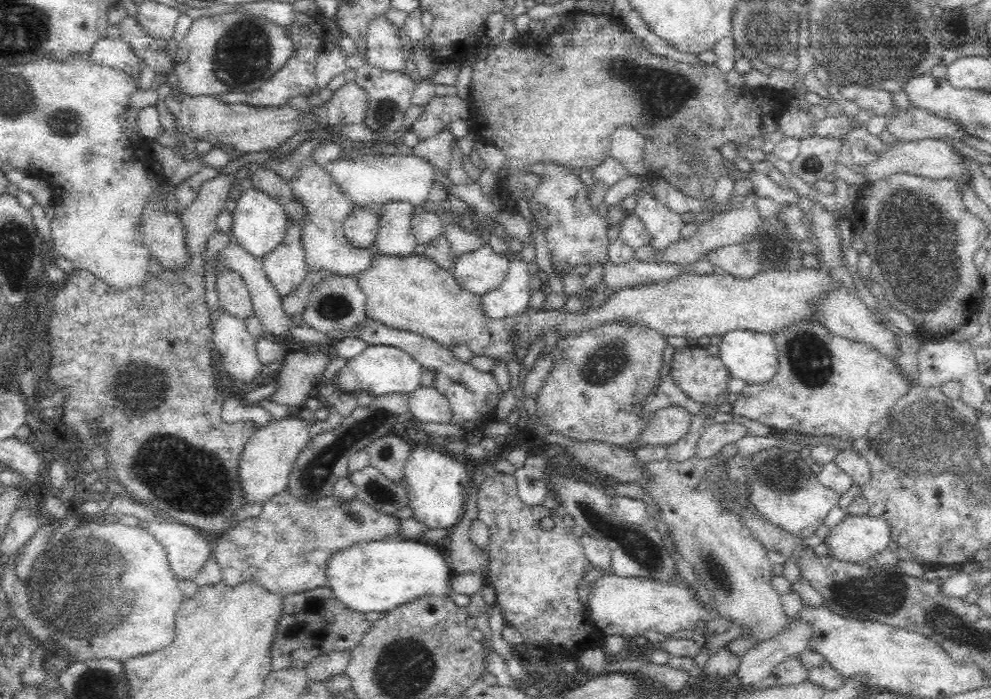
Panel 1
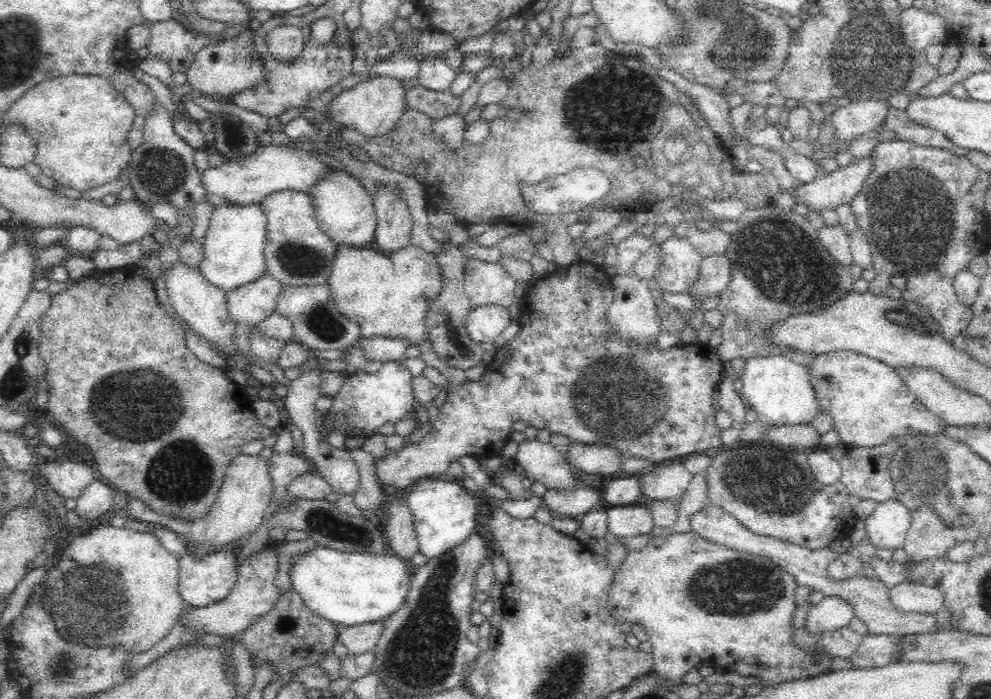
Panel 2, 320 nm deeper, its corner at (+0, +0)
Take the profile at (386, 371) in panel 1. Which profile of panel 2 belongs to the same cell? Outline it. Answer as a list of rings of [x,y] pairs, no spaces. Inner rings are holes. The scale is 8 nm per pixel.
[[[400,361],[384,362],[376,373],[369,374],[361,370],[349,375],[341,390],[333,397],[333,406],[330,410],[330,414],[343,414],[349,418],[334,429],[344,431],[346,435],[358,430],[376,432],[387,423],[395,425],[401,420],[414,416],[413,380],[408,368]]]

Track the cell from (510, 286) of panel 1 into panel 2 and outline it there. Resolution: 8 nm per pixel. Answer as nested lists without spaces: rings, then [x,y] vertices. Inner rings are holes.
[[[503,304],[478,305],[465,322],[466,331],[474,342],[493,343],[511,322],[509,308]]]

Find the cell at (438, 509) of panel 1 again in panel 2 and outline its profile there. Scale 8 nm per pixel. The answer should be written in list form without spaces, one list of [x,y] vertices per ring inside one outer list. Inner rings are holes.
[[[422,478],[408,491],[407,501],[412,509],[415,531],[419,540],[418,552],[427,559],[449,551],[475,534],[478,513],[476,499],[470,496],[464,487],[454,482],[446,482],[446,479]]]

